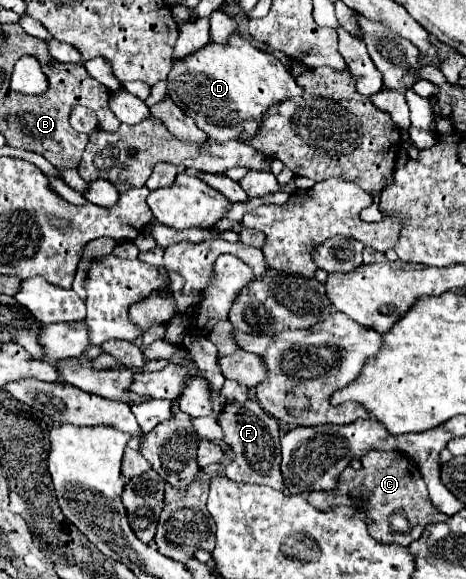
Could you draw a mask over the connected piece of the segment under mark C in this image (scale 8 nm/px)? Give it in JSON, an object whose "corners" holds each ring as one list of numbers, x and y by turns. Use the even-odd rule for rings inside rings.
{"corners":[[369,451,363,459,363,469,355,471,345,467,339,475,339,483,331,491,309,491,307,501,317,509,327,509,333,505,353,505,371,515,369,535,379,543,399,543,407,547,411,541,419,539,429,523,445,521,447,515,433,507,427,485,419,473,419,467,397,451]]}

